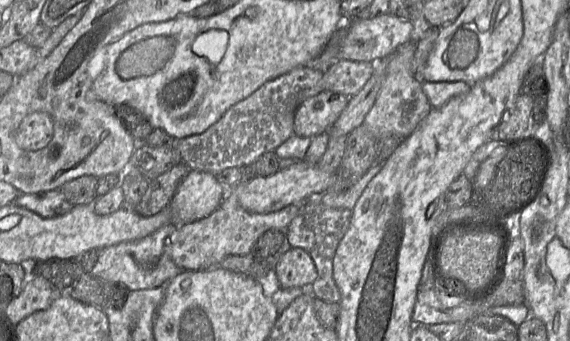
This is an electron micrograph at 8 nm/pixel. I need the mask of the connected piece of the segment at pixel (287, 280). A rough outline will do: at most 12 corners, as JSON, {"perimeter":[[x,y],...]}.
{"perimeter":[[290,248],[274,272],[281,288],[309,289],[317,278],[310,254]]}

